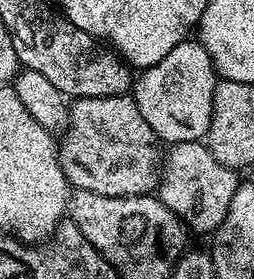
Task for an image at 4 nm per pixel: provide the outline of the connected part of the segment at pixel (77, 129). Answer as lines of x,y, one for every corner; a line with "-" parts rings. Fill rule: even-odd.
133,95
100,98
79,96
70,105
70,125
61,133
58,157
71,189
88,190
92,194
104,194
108,198
149,196
157,193
158,184
162,181
164,144
152,126
144,122
144,114
140,114
140,106
136,106

